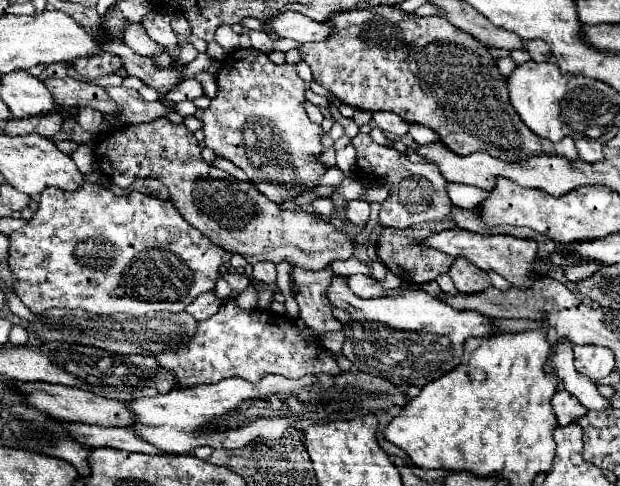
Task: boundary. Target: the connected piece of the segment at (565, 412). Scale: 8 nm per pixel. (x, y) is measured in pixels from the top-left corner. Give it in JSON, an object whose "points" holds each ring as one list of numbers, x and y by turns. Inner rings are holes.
{"points":[[567,390,557,392,557,394,553,396,551,404,553,404,553,410,555,410,557,422,559,422,561,426,565,426,565,424,581,418,581,416,587,412,587,408,581,406,581,402,577,402,577,398,573,398,573,394,567,392]]}

